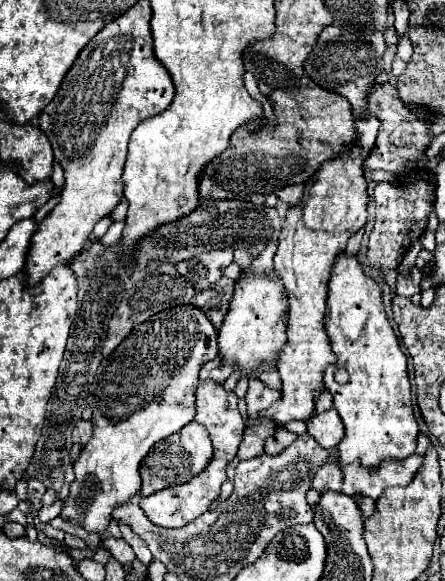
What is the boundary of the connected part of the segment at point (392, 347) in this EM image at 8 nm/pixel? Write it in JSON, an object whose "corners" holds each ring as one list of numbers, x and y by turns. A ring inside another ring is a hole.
{"corners":[[340,254,336,258,328,286,324,326,336,362,328,364,324,370,324,386,332,394,334,408,346,428,346,436,338,444,340,464,360,460,364,468,374,470,386,458,406,458,416,452,418,422,410,398,406,356,386,318,378,284,362,272,354,256,348,258,346,254],[338,368,348,370,346,384,334,380]]}

